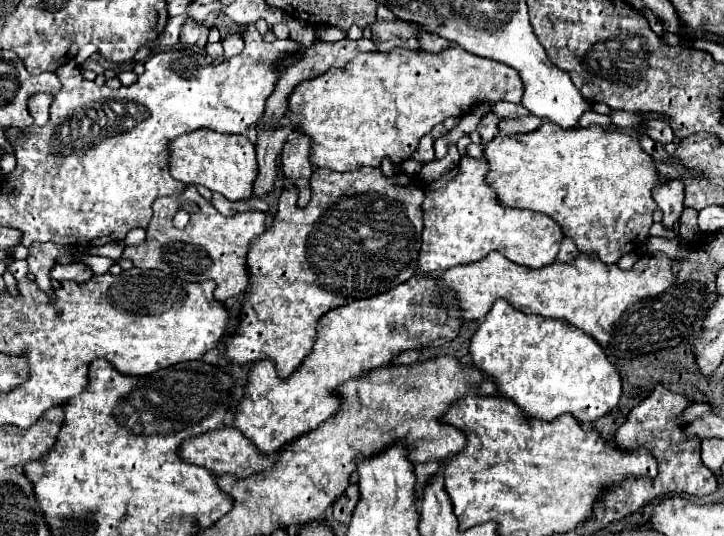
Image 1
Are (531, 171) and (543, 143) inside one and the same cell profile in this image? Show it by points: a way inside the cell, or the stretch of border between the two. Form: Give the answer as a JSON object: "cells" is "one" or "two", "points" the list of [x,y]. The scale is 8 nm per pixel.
{"cells":"one","points":[[532,167]]}

